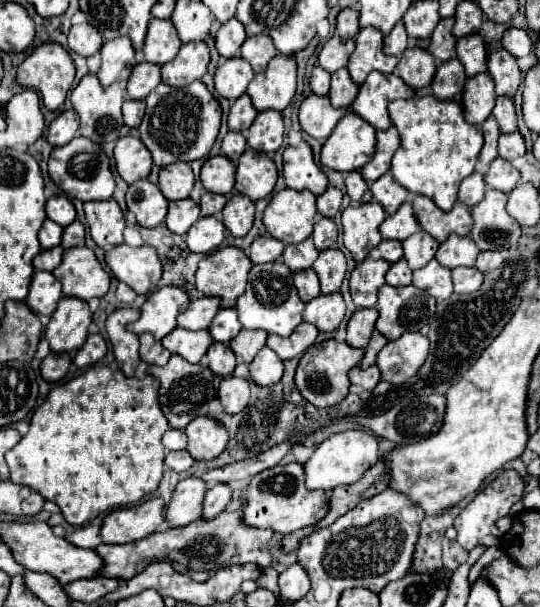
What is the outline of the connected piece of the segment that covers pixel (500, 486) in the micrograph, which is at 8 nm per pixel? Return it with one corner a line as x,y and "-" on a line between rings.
515,469
499,473
485,489
481,489
477,493
477,497
455,519
453,527
457,529
457,543
467,551
471,551
477,545
485,545
485,547
499,545
502,534
495,527
495,521
509,515
511,505
517,503
521,497
523,497
523,479
521,479
521,475

